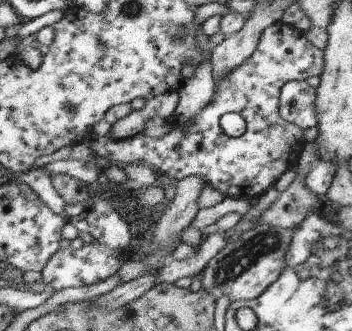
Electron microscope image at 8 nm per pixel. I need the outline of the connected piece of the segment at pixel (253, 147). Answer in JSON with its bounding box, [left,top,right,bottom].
[87,21,323,200]

